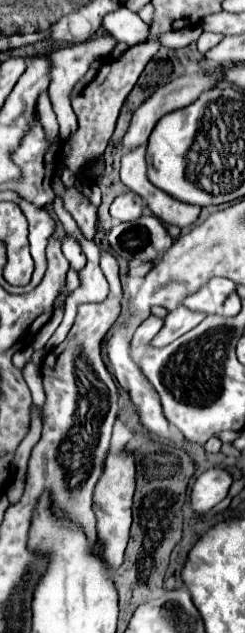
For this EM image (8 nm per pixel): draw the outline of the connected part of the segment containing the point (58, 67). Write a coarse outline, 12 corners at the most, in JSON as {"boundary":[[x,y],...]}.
{"boundary":[[111,35],[47,53],[49,97],[61,139],[77,131],[71,87],[93,59],[111,53]]}

